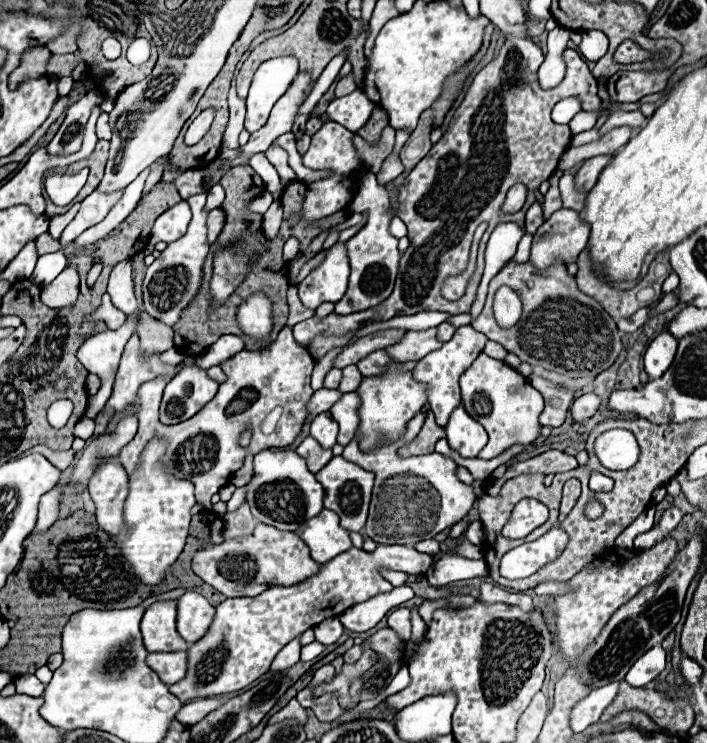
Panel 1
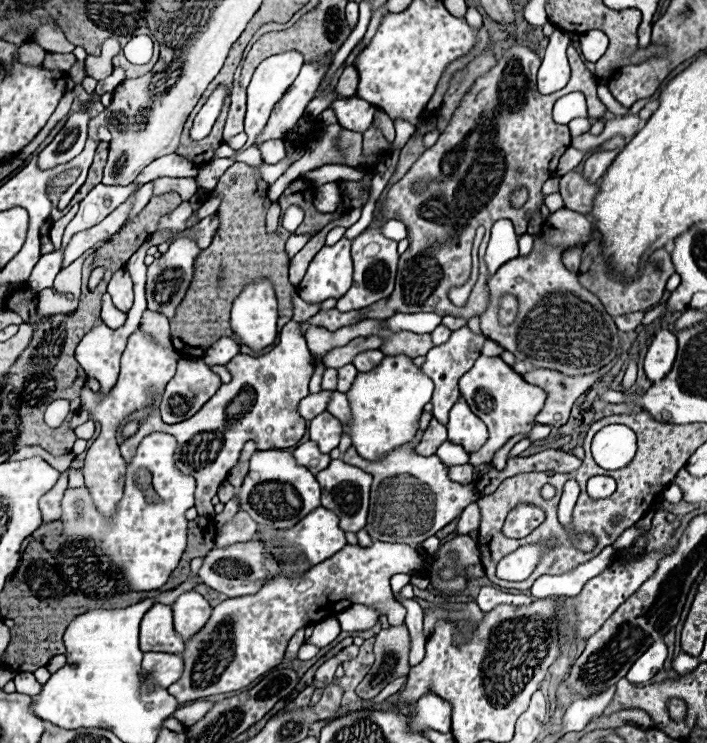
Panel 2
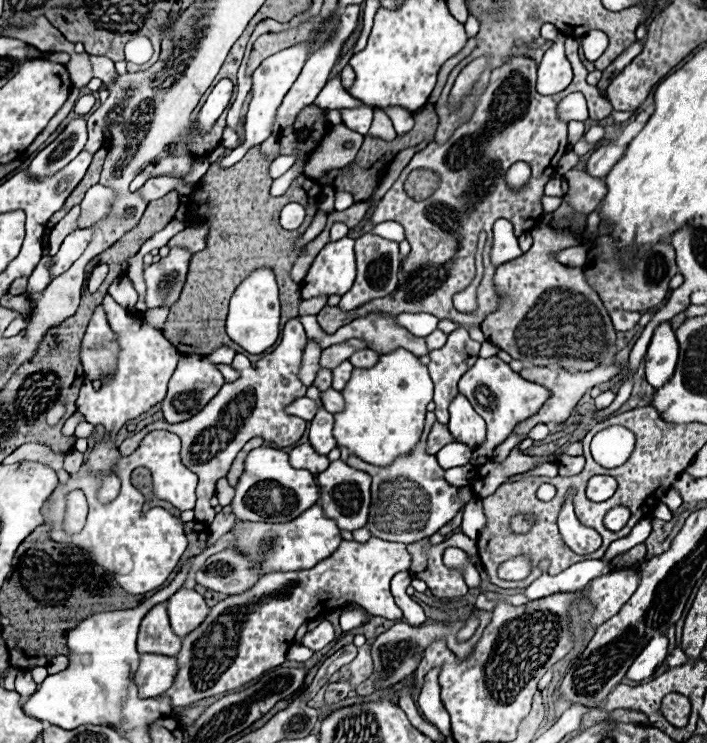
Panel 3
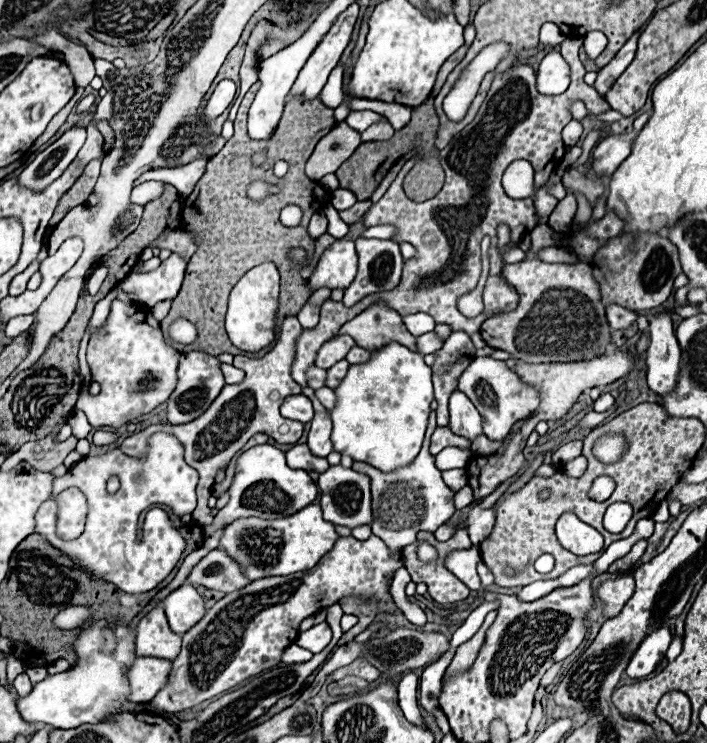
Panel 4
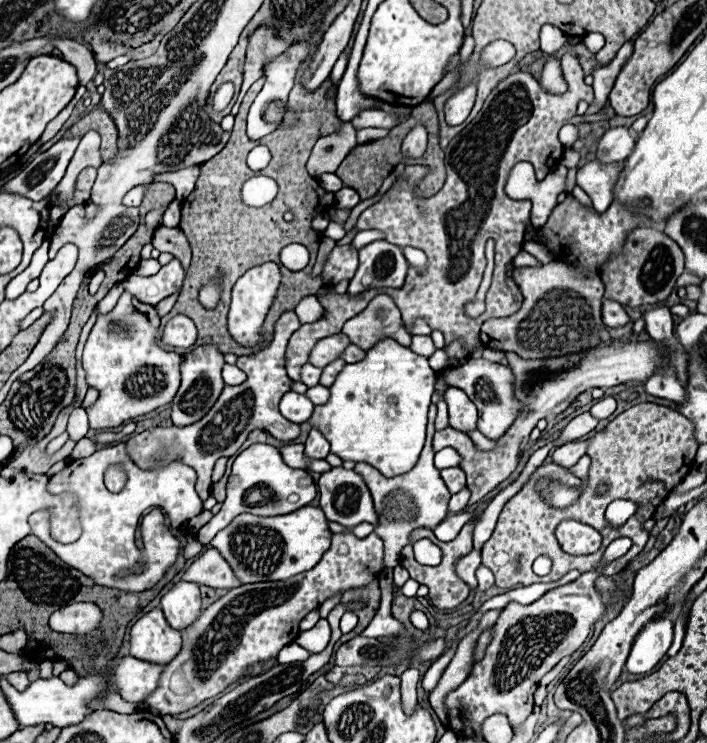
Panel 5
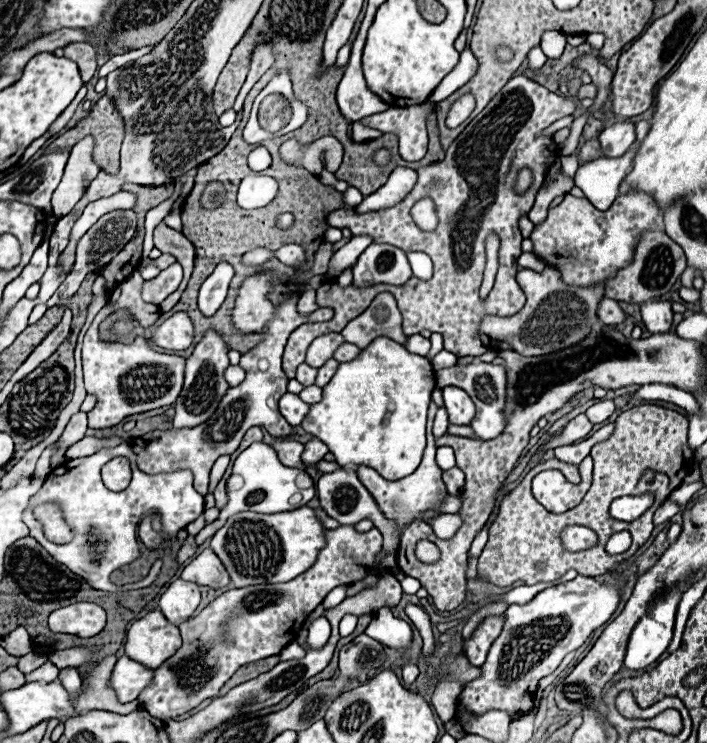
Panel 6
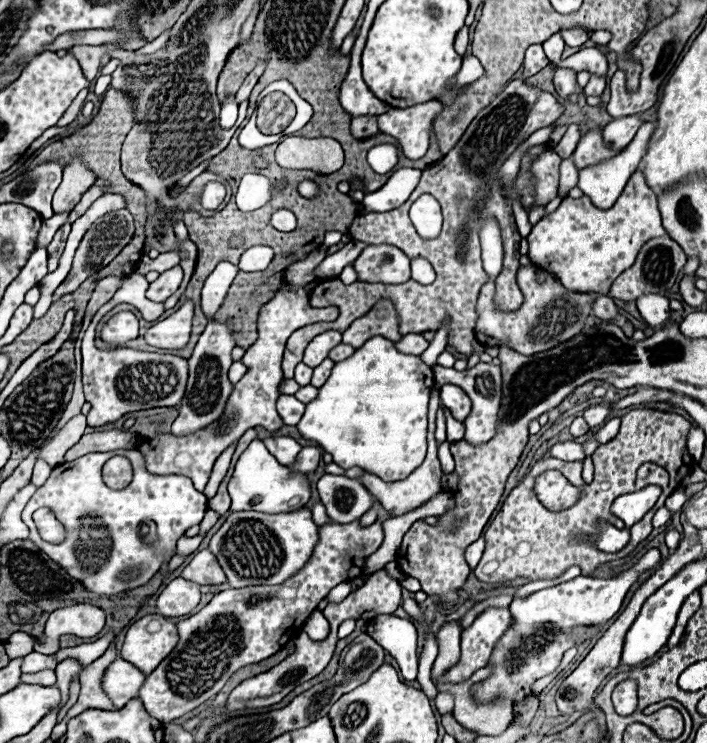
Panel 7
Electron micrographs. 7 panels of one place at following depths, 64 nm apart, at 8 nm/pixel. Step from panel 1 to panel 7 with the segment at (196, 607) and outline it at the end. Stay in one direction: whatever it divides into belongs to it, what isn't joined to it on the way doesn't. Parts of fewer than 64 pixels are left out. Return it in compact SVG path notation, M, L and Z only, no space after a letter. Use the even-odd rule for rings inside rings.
M176 578L158 596L156 608L158 608L158 614L166 618L176 618L176 616L186 616L198 604L200 604L200 586L190 580Z

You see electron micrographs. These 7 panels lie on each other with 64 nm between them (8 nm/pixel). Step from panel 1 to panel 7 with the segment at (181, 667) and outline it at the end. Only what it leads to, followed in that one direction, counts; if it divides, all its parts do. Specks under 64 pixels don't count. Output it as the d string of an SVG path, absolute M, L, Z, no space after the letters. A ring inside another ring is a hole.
M116 658L104 672L102 690L112 700L114 708L122 708L128 700L132 700L132 696L138 696L144 678L146 676L138 672L138 668L134 668L122 658Z

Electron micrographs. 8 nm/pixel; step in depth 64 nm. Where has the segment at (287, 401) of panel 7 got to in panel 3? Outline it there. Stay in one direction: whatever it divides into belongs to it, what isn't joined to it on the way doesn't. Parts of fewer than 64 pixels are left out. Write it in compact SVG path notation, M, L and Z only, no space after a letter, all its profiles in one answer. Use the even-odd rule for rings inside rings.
M302 396L302 398L296 398L292 404L288 404L284 412L290 414L290 416L298 416L298 418L302 418L302 420L308 422L316 414L316 404L314 404L314 400Z

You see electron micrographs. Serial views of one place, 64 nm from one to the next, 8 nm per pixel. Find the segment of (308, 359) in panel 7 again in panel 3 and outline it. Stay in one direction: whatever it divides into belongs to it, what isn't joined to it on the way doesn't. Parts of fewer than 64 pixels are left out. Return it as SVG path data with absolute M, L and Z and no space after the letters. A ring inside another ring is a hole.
M350 338L342 344L334 344L334 346L328 346L322 350L322 356L320 356L320 366L322 368L336 368L336 364L348 360L348 356L352 352L356 352L356 348L366 348L366 344L362 340L356 340L356 338Z

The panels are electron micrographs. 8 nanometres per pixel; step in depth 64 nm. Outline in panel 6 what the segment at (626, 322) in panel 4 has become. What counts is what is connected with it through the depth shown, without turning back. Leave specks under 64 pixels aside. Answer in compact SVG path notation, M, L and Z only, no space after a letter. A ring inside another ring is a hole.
M602 298L600 304L598 304L598 318L604 322L604 324L610 324L610 326L616 326L624 320L624 312L622 308L618 306L616 300L612 298Z

